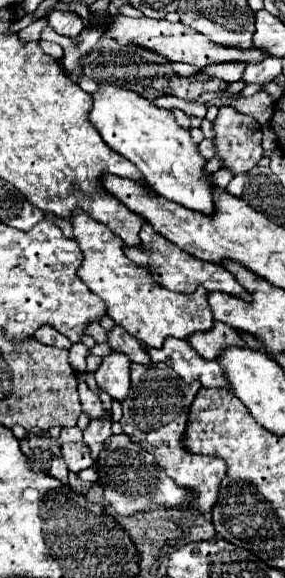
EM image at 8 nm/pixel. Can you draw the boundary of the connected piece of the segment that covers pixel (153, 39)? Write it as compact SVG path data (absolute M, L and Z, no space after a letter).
M112 17L110 23L110 31L106 31L110 37L114 37L116 41L128 45L142 45L150 51L160 53L162 57L166 57L168 61L180 61L180 63L190 63L198 69L210 65L210 63L226 63L226 61L244 61L244 63L256 63L260 59L264 59L266 55L262 55L262 51L250 47L248 51L240 51L240 49L230 49L230 47L222 47L212 43L206 35L186 27L184 23L170 23L164 19L148 19L148 17Z

